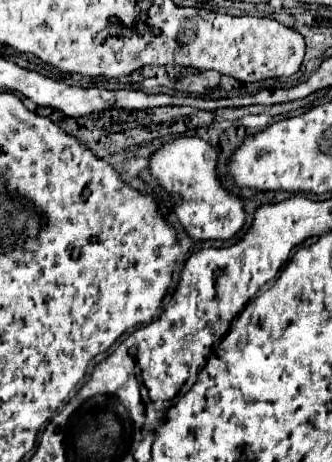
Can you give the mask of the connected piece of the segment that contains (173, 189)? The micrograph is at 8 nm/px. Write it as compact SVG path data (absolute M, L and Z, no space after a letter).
M179 137L151 155L149 171L159 179L165 191L181 199L175 215L193 239L229 239L245 225L245 203L239 195L229 193L217 175L219 155L207 141L199 137Z

